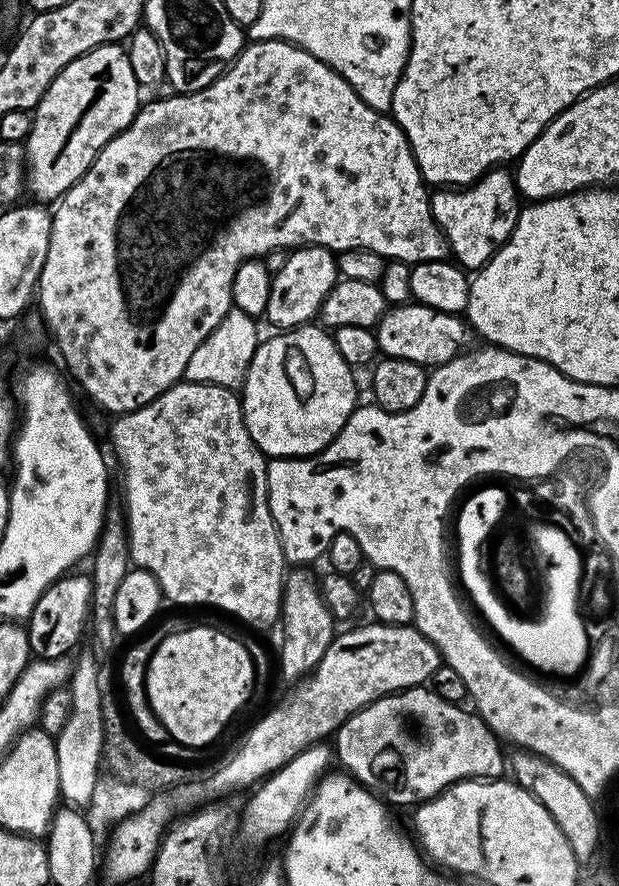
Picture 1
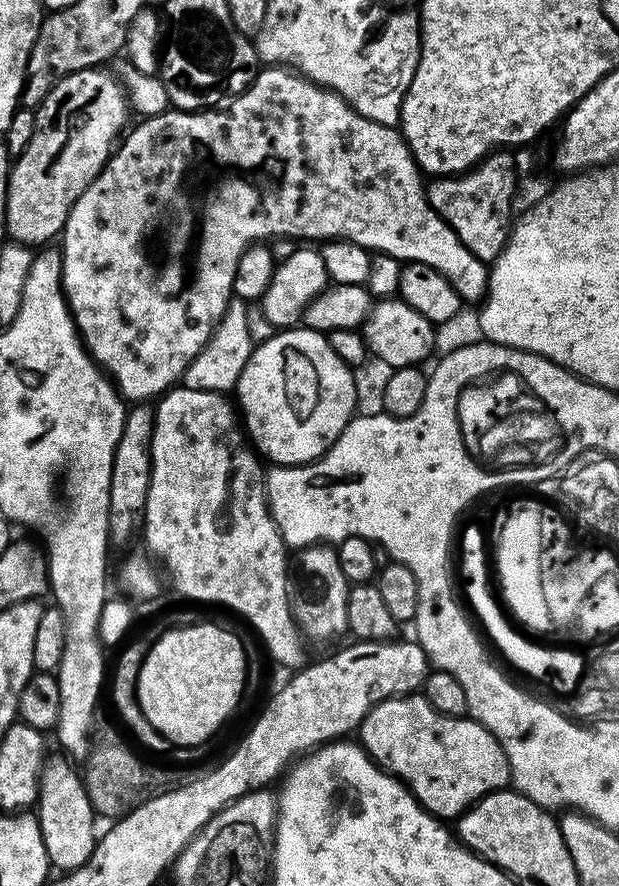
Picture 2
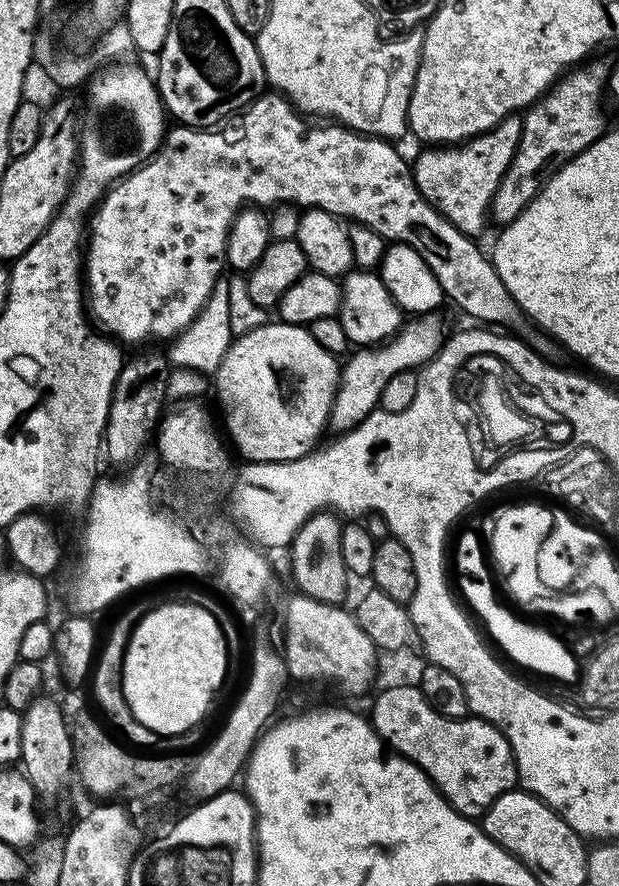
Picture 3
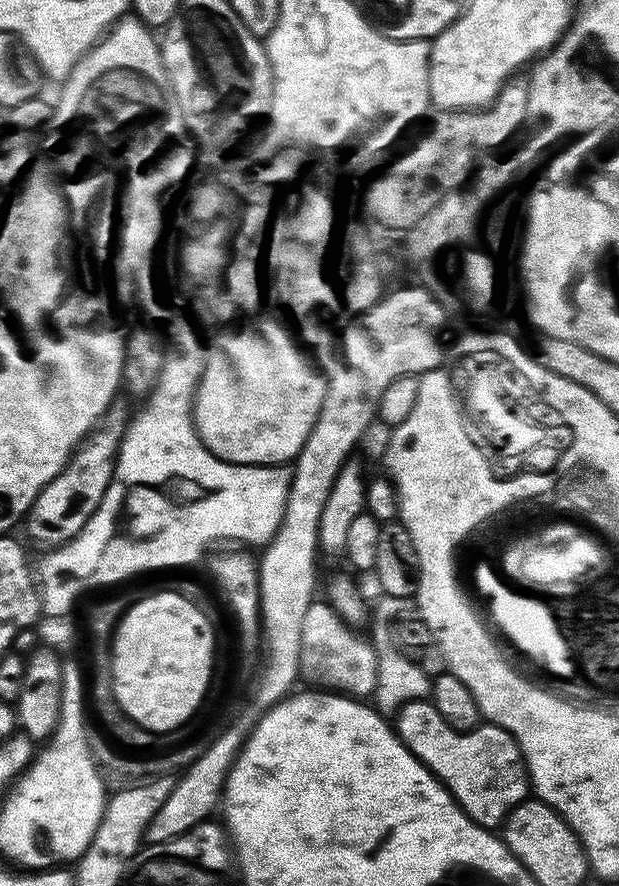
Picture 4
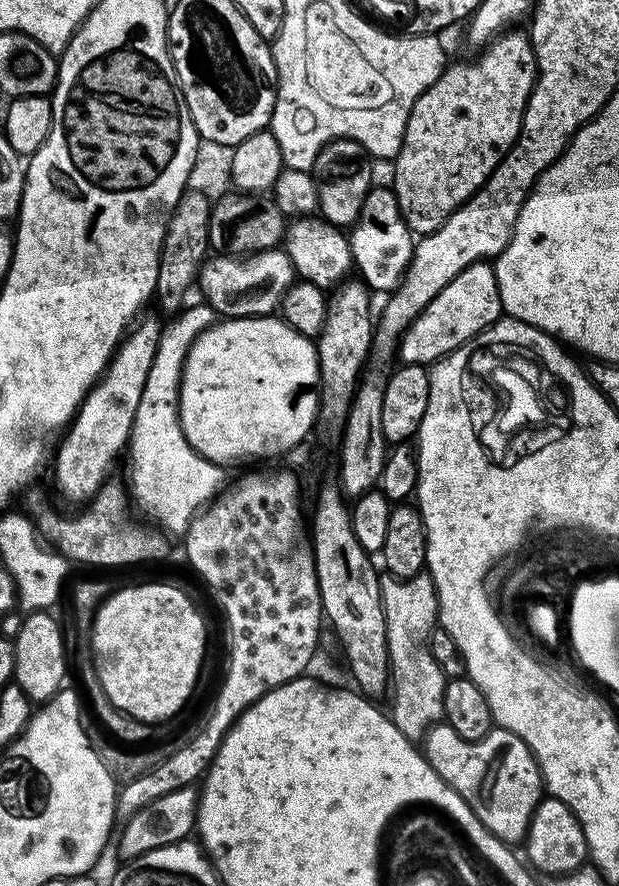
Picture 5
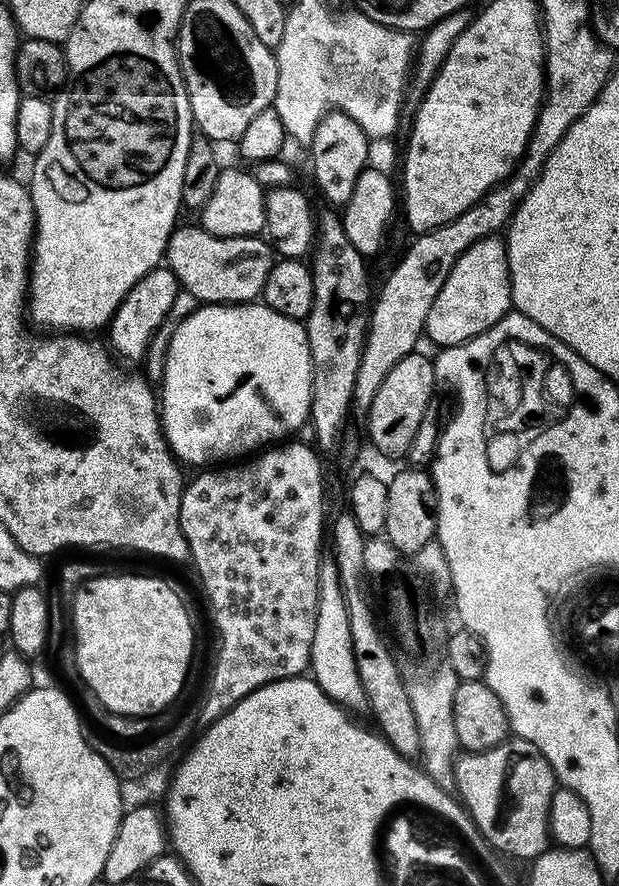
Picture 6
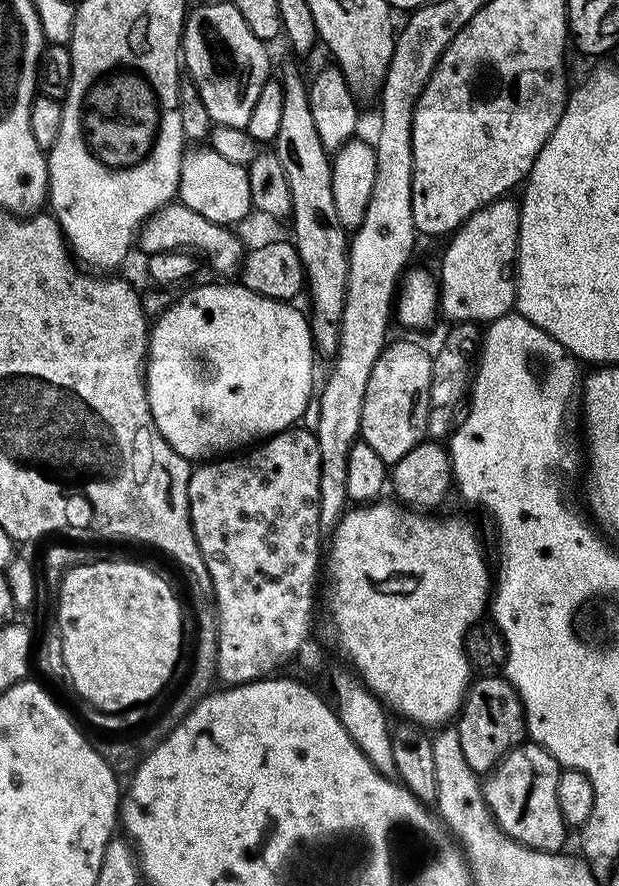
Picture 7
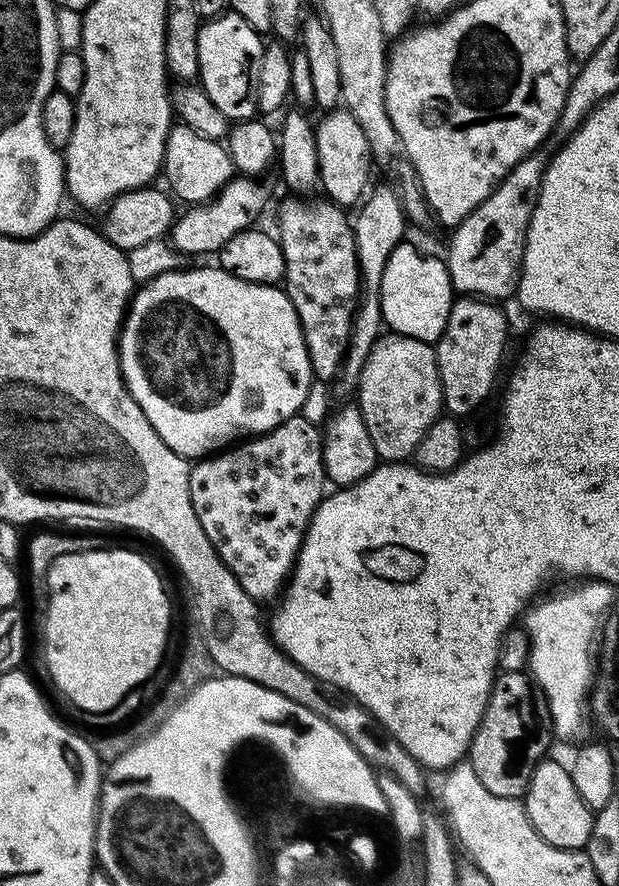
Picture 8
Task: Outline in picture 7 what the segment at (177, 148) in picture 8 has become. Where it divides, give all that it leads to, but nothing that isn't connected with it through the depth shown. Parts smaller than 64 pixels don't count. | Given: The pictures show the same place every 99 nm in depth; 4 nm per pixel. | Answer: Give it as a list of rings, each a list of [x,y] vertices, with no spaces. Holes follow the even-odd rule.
[[[208,146],[187,149],[179,168],[179,203],[189,206],[208,221],[225,226],[237,224],[252,209],[250,182],[247,167],[220,156]]]

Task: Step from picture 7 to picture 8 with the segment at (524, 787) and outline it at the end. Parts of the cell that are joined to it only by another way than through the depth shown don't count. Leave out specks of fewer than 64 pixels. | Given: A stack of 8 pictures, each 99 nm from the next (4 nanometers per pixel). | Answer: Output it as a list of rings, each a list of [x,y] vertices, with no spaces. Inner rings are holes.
[[[545,758],[535,765],[522,803],[534,830],[538,830],[538,834],[542,834],[542,838],[546,838],[550,846],[587,849],[594,813],[586,806],[586,802],[582,802],[578,790],[574,790],[571,771],[565,765],[563,768],[551,758]]]

